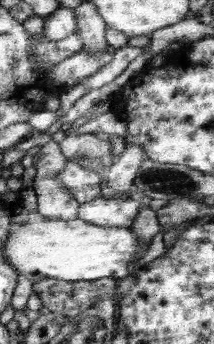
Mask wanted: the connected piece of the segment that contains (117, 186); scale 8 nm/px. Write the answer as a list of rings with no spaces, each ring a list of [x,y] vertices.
[[[138,144],[126,146],[124,153],[114,161],[107,169],[105,178],[101,180],[102,193],[104,199],[112,199],[117,193],[130,193],[134,186],[135,177],[138,173],[139,165],[146,161],[144,148]]]

